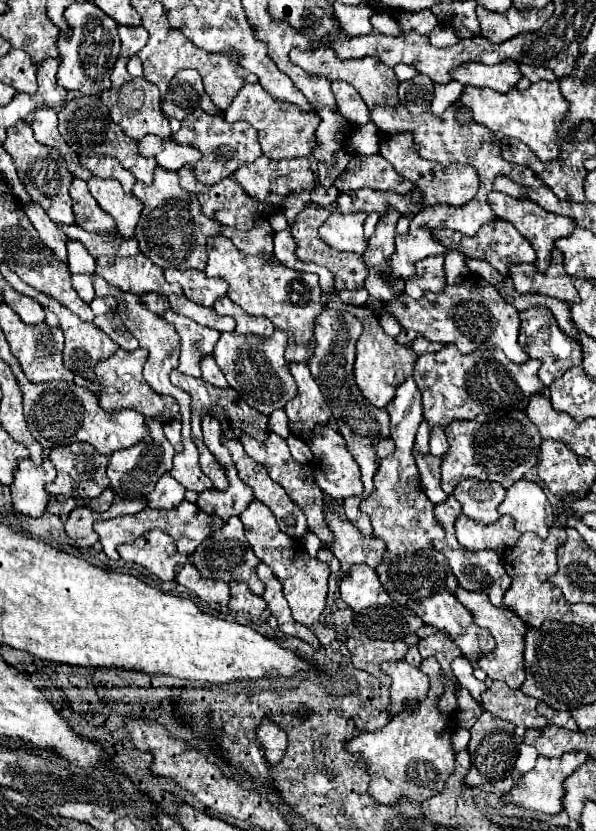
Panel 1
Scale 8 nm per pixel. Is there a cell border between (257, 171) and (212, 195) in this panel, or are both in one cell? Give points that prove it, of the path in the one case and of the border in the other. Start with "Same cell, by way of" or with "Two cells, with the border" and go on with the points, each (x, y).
Two cells, with the border (233, 176), (234, 180), (245, 190), (245, 193), (250, 198), (255, 198), (258, 202), (261, 202), (263, 207)

